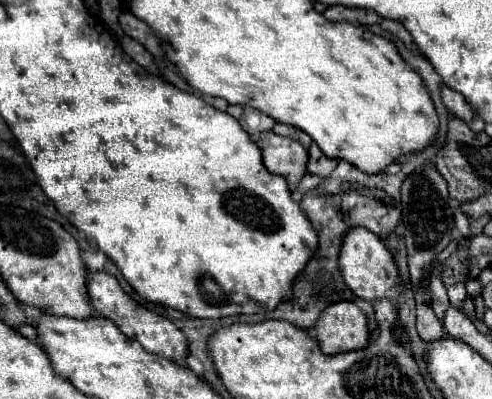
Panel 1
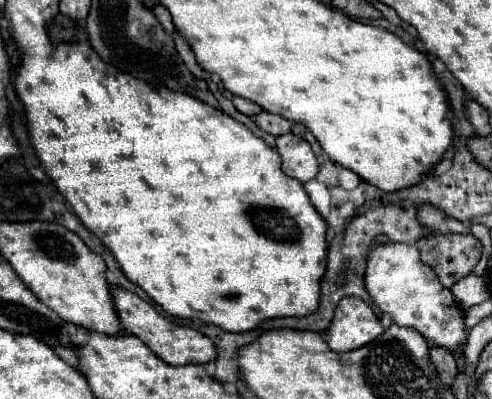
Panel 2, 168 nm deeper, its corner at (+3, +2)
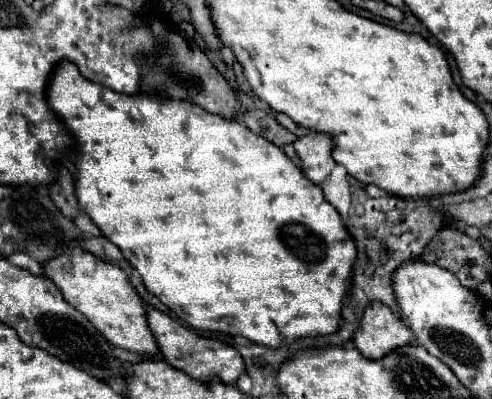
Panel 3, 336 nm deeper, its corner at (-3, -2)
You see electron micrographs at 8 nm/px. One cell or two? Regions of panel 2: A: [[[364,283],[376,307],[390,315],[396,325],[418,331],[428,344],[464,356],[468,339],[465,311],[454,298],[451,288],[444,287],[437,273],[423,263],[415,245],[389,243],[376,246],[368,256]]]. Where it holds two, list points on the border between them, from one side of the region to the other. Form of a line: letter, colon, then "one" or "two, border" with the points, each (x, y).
A: one

